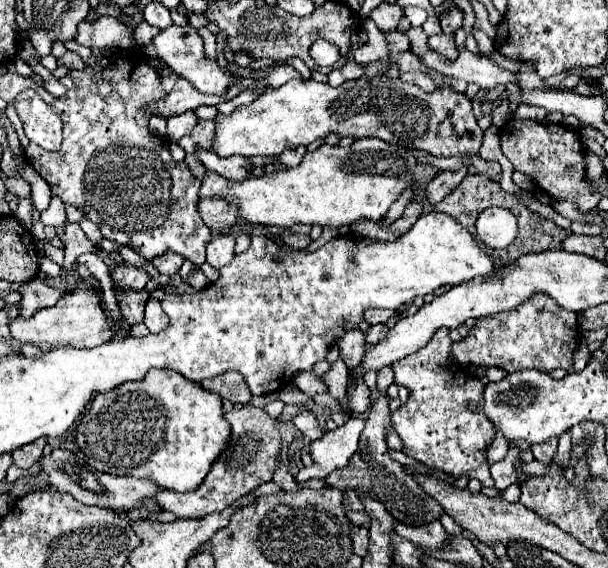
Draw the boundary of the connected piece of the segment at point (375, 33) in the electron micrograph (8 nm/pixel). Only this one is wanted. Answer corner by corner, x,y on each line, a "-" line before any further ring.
365,19
362,29
368,35
368,41
362,46
362,52
349,51
359,64
368,64
387,55
388,48
385,35
371,19

